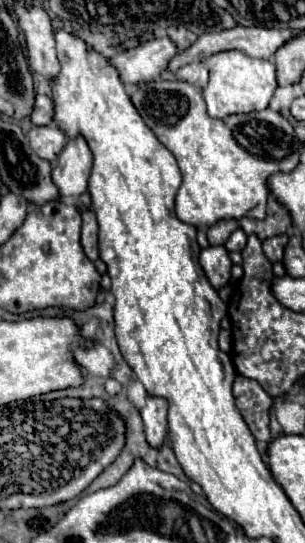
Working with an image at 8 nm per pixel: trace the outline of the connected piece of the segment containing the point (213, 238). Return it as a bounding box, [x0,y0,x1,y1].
[208,220,238,246]

